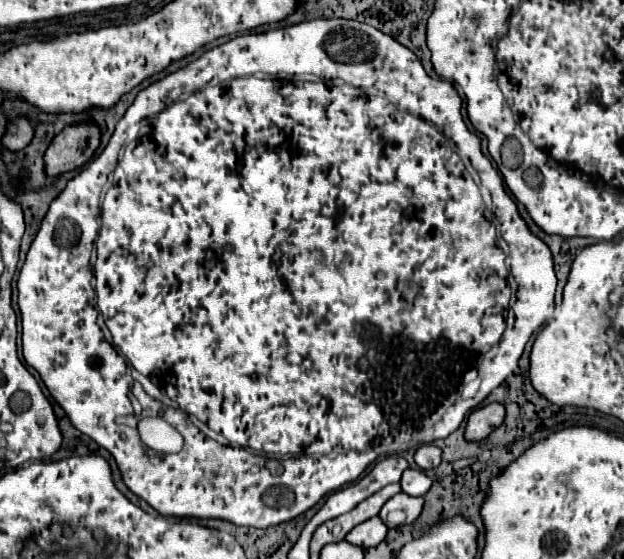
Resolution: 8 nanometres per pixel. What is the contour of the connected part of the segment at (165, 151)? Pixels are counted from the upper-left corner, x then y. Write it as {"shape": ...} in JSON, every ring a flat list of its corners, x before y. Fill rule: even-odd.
{"shape":[[319,18,319,20,311,20,311,22,301,22,301,24,295,24,295,26,287,26,287,28,271,28,271,30,267,30,267,32,261,32,261,34,245,34,245,36,239,36,239,38,233,38,233,40,229,40,229,42,227,42,227,44,223,44,223,46,217,46,217,48,213,48,213,50,209,50,209,52,205,52,205,54,203,54,203,56,201,56,201,58,197,58,197,60,193,60,193,62,189,62,189,64,187,64,187,66,185,66,185,68,181,68,181,70,177,70,177,72,171,72,171,74,169,74,169,82,167,82,167,76,165,76,165,78,163,78,163,80,165,80,165,82,163,82,163,84,165,84,165,96,177,96,177,98,183,98,183,100,165,100,165,102,173,102,173,104,172,104,172,105,170,105,170,106,168,106,168,107,167,107,167,108,165,108,165,109,164,109,164,110,163,110,163,111,161,111,161,80,157,80,157,82,153,82,153,84,151,84,151,86,147,86,147,88,145,88,145,90,141,90,141,92,139,92,139,94,137,94,137,98,135,98,135,100,134,100,134,102,133,102,133,104,131,104,131,106,129,106,129,108,128,108,128,109,127,109,127,111,126,111,126,113,125,113,125,115,124,115,124,116,123,116,123,118,122,118,122,119,121,119,121,120,119,120,119,124,117,124,117,128,115,128,115,132,113,132,113,136,111,136,111,140,109,140,109,144,107,144,107,146,105,146,105,150,103,150,103,152,101,152,101,154,99,154,99,158,95,158,95,160,93,160,93,162,91,162,91,164,89,164,89,166,87,166,87,168,85,168,85,170,81,170,81,172,79,172,79,174,77,174,77,176,75,176,75,178,73,178,73,180,69,180,69,184,67,184,67,188,65,188,65,190,63,190,63,192,61,192,61,194,59,194,59,196,57,196,57,200,53,200,53,202,51,202,51,206,49,206,49,212,47,212,47,216,45,216,45,218,43,218,43,224,41,224,41,228,39,228,39,232,37,232,37,236,35,236,35,240,33,240,33,244,31,244,31,248,29,248,29,252,27,252,27,260,25,260,25,264,23,264,23,268,21,268,21,274,19,274,19,280,17,280,17,290,19,290,19,312,21,312,21,326,23,326,23,358,25,358,25,362,27,362,27,364,29,364,29,366,33,366,33,368,35,368,35,370,37,370,37,372,39,372,39,376,41,376,41,380,43,380,43,382,45,382,45,386,47,386,47,390,49,390,49,392,51,392,51,396,53,396,53,398,55,398,55,402,57,402,57,404,59,404,59,406,61,406,61,408,63,408,63,410,65,410,65,414,67,414,67,416,69,416,69,420,71,420,71,424,73,424,73,426,75,426,75,428,77,428,77,430,79,430,79,432,83,432,83,434,87,434,87,436,89,436,89,438,93,438,93,440,95,440,95,442,97,442,97,444,99,444,99,446,103,446,103,448,105,448,105,450,109,450,109,452,111,452,111,456,113,456,113,458,114,458,114,459,115,459,115,462,116,462,116,464,117,464,117,468,119,468,119,472,121,472,121,478,123,478,123,482,125,482,125,486,127,486,127,488,129,488,129,490,131,490,131,492,133,492,133,494,137,494,137,496,141,496,141,498,143,498,143,500,147,500,147,502,149,502,149,504,151,504,151,506,153,506,153,508,155,508,155,510,157,510,157,512,159,512,159,514,163,514,163,516,177,516,177,518,183,518,183,516,197,516,197,518,223,518,223,520,229,520,229,522,233,522,233,524,237,524,237,526,253,526,253,528,269,528,269,526,275,526,275,524,281,524,281,522,287,522,287,520,293,520,293,518,297,518,297,516,299,516,299,514,303,514,303,512,307,512,307,510,309,510,309,508,311,508,311,506,315,506,315,504,317,504,317,502,319,502,319,500,321,500,321,498,323,498,323,496,325,496,325,494,327,494,327,492,333,492,333,490,337,490,337,488,341,488,341,486,345,486,345,484,349,484,349,482,353,482,353,480,357,480,357,478,359,478,359,476,361,476,361,474,363,474,363,472,365,472,365,468,367,468,367,466,369,466,369,464,371,464,371,462,375,462,375,460,378,460,378,459,379,459,379,458,380,458,380,457,384,457,384,456,388,456,388,455,396,455,396,454,399,454,399,452,405,452,405,450,409,450,409,448,417,448,417,446,419,446,419,444,425,444,425,443,432,443,432,442,433,442,433,441,435,441,435,440,439,440,439,439,443,439,443,438,446,438,446,437,447,437,447,436,449,436,449,435,450,435,450,434,451,434,451,433,452,433,452,432,454,432,454,431,455,431,455,430,456,430,456,429,458,429,458,428,459,428,459,425,460,425,460,424,461,424,461,423,462,423,462,421,463,421,463,420,464,420,464,418,465,418,465,416,466,416,466,414,467,414,467,413,468,413,468,412,470,412,470,411,471,411,471,410,473,410,473,409,475,409,475,408,476,408,476,407,477,407,477,406,479,406,479,404,481,404,481,402,483,402,483,400,485,400,485,398,487,398,487,396,489,396,489,394,491,394,491,390,495,390,495,388,497,388,497,386,499,386,499,384,501,384,501,382,503,382,503,380,505,380,505,376,507,376,507,374,509,374,509,372,511,372,511,370,513,370,513,368,515,368,515,366,517,366,517,360,519,360,519,358,521,358,521,354,523,354,523,348,525,348,525,344,527,344,527,340,529,340,529,336,531,336,531,334,533,334,533,330,537,330,537,328,541,328,541,326,543,326,543,324,545,324,545,322,547,322,547,320,549,320,549,318,551,318,551,314,553,314,553,312,555,312,555,304,553,304,553,298,555,298,555,286,557,286,557,276,555,276,555,268,553,268,553,256,551,256,551,250,549,250,549,246,547,246,547,244,545,244,545,242,543,242,543,240,541,240,541,238,537,238,537,236,535,236,535,234,533,234,533,232,531,232,531,230,529,230,529,226,527,226,527,222,525,222,525,220,523,220,523,218,521,218,521,214,519,214,519,210,517,210,517,204,515,204,515,202,513,202,513,200,511,200,511,198,509,198,509,196,507,196,507,192,505,192,505,188,503,188,503,180,501,180,501,176,499,176,499,174,497,174,497,170,495,170,495,168,493,168,493,166,491,166,491,162,489,162,489,160,487,160,487,158,485,158,485,154,483,154,483,152,481,152,481,140,479,140,479,136,477,136,477,134,473,134,473,132,471,132,471,130,469,130,469,128,467,128,467,124,465,124,465,122,463,122,463,116,461,116,461,98,459,98,459,94,457,94,457,90,455,90,455,88,453,88,453,84,451,84,451,82,445,82,445,80,439,80,439,78,431,78,431,76,429,76,429,74,427,74,427,72,425,72,425,70,423,70,423,66,421,66,421,62,419,62,419,60,417,60,417,56,415,56,415,54,413,54,413,52,411,52,411,50,409,50,409,48,405,48,405,46,401,46,401,44,399,44,399,42,397,42,397,40,393,40,393,38,391,38,391,36,387,36,387,34,383,34,383,32,381,32,381,30,377,30,377,28,373,28,373,26,369,26,369,24,361,24,361,22,355,22,355,20,343,20,343,18,331,18,331,20,323,20,323,18],[377,136,379,136,379,148,371,148,371,144,367,144,367,142,369,142,369,138,377,138],[453,144,455,144,455,146,457,146,457,148,459,148,459,152,461,152,461,156,467,156,467,158,469,158,469,162,471,162,471,166,473,166,473,168,475,168,475,170,477,170,477,172,474,172,474,171,473,171,473,172,469,172,469,171,470,171,470,170,467,170,467,169,466,169,466,166,463,166,463,162,461,162,461,156,459,156,459,154,457,154,457,152,453,152,453,148,451,148,451,146,453,146],[111,172,113,172,113,174,115,174,115,178,113,178,113,186,111,186,111,188,109,188,109,190,107,190,107,194,105,194,105,200,103,200,103,204,101,204,101,232,99,232,99,225,100,225,100,222,99,222,99,215,100,215,100,194,101,194,101,192,102,192,102,190,103,190,103,188,104,188,104,186,105,186,105,184,106,184,106,183,107,183,107,181,108,181,108,176,109,176,109,174,110,174,110,173,111,173],[494,223,495,223,495,224,496,224,496,226,497,226,497,230,498,230,498,231,499,231,499,232,501,232,501,236,500,236,500,238,499,238,499,241,498,241,498,244,497,244,497,236,495,236,495,234,496,234,496,231,495,231,495,226,493,226,493,225,494,225],[98,234,99,234,99,240,97,240,97,262,95,262,95,268,93,268,93,270,91,270,91,264,89,264,89,256,91,256,91,252,92,252,92,250,93,250,93,247,94,247,94,243,95,243,95,240,96,240,96,239,97,239,97,237,98,237],[505,262,506,262,506,264,507,264,507,266,508,266,508,268,509,268,509,270,510,270,510,276,511,276,511,278,512,278,512,279,513,279,513,281,514,281,514,282,515,282,515,284,513,284,513,286,515,286,515,291,514,291,514,294,513,294,513,296,512,296,512,297,511,297,511,290,509,290,509,284,507,284,507,268,505,268],[93,272,95,272,95,280,97,280,97,284,95,284,95,290,97,290,97,308,98,308,98,309,99,309,99,311,100,311,100,312,101,312,101,313,102,313,102,315,103,315,103,316,104,316,104,318,105,318,105,324,107,324,107,328,109,328,109,330,110,330,110,332,111,332,111,336,112,336,112,342,113,342,113,344,115,344,115,346,116,346,116,347,117,347,117,349,118,349,118,350,119,350,119,352,120,352,120,354,119,354,119,352,117,352,117,350,115,350,115,346,113,346,113,344,109,344,109,342,107,342,107,340,105,340,105,336,103,336,103,332,101,332,101,328,99,328,99,324,97,324,97,308,95,308,95,302,96,302,96,301,95,301,95,300,96,300,96,296,95,296,95,292,94,292,94,289,93,289,93,286,91,286,91,278,93,278],[495,344,497,344,497,348,496,348,496,352,495,352,495,353,494,353,494,354,495,354,495,357,494,357,494,358,493,358,493,359,492,359,492,360,479,360,479,358,481,358,481,356,483,356,483,354,485,354,485,352,487,352,487,350,491,350,491,348,493,348,493,346,495,346],[431,376,435,376,435,380,437,380,437,384,439,384,439,386,441,386,441,388,445,388,445,392,431,392],[381,386,389,386,389,392,383,392,383,388,381,388],[145,392,146,392,146,393,147,393,147,394,148,394,148,395,150,395,150,396,151,396,151,397,153,397,153,398,154,398,154,399,157,399,157,400,159,400,159,401,161,401,161,402,163,402,163,403,164,403,164,404,166,404,166,405,169,405,169,406,170,406,170,405,171,405,171,406,172,406,172,407,175,407,175,408,176,408,176,402,177,402,177,404,179,404,179,408,181,408,181,410,185,410,185,412,187,412,187,414,188,414,188,415,189,415,189,414,191,414,191,415,189,415,189,417,190,417,190,418,191,418,191,420,192,420,192,422,193,422,193,423,194,423,194,424,195,424,195,425,196,425,196,426,197,426,197,427,198,427,198,428,199,428,199,429,200,429,200,430,201,430,201,431,202,431,202,432,199,432,199,430,197,430,197,428,195,428,195,430,193,430,193,434,191,434,191,442,185,442,185,444,189,444,189,452,187,452,187,450,183,450,183,452,177,452,177,454,165,454,165,456,159,456,159,454,153,454,153,452,149,452,149,450,147,450,147,448,145,448,145,446,143,446,143,444,141,444,141,440,139,440,139,436,137,436,137,430,133,430,133,428,129,428,129,426,127,426,127,424,119,424,119,415,128,415,128,414,130,414,130,413,133,413,133,412,134,412,134,411,133,411,133,407,132,407,132,403,131,403,131,398,130,398,130,396,132,396,132,395,133,395,133,394,134,394,134,393,145,393],[423,402,425,402,425,406,427,406,427,404,435,404,435,406,439,406,439,408,433,408,433,410,421,410,421,404,423,404],[222,438,224,438,224,439,225,439,225,440,226,440,226,441,227,441,227,442,228,442,228,443,229,443,229,444,222,444],[269,458,277,458,277,460,279,460,279,462,281,462,281,464,283,464,283,474,279,474,279,476,273,476,273,474,271,474,271,472,269,472,269,470,267,470,267,468,265,468,265,460,269,460]]}

